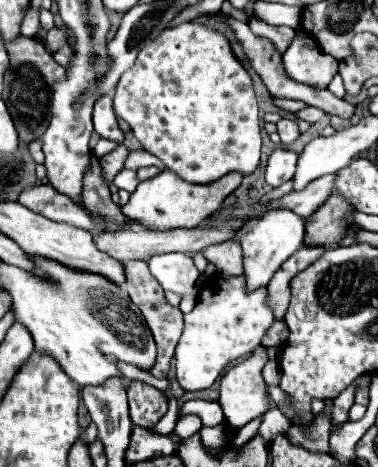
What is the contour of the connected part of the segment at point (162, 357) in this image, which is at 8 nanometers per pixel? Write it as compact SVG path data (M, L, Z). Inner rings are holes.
M131 260L125 264L125 272L129 272L129 280L125 282L127 292L131 296L131 300L143 310L145 314L145 322L153 332L153 338L157 342L157 360L153 364L153 368L149 370L151 376L155 378L165 378L171 366L171 358L175 353L180 336L183 331L183 312L179 308L173 308L167 304L165 296L163 296L163 288L159 286L159 282L151 276L151 272L147 270L147 262L141 260Z

